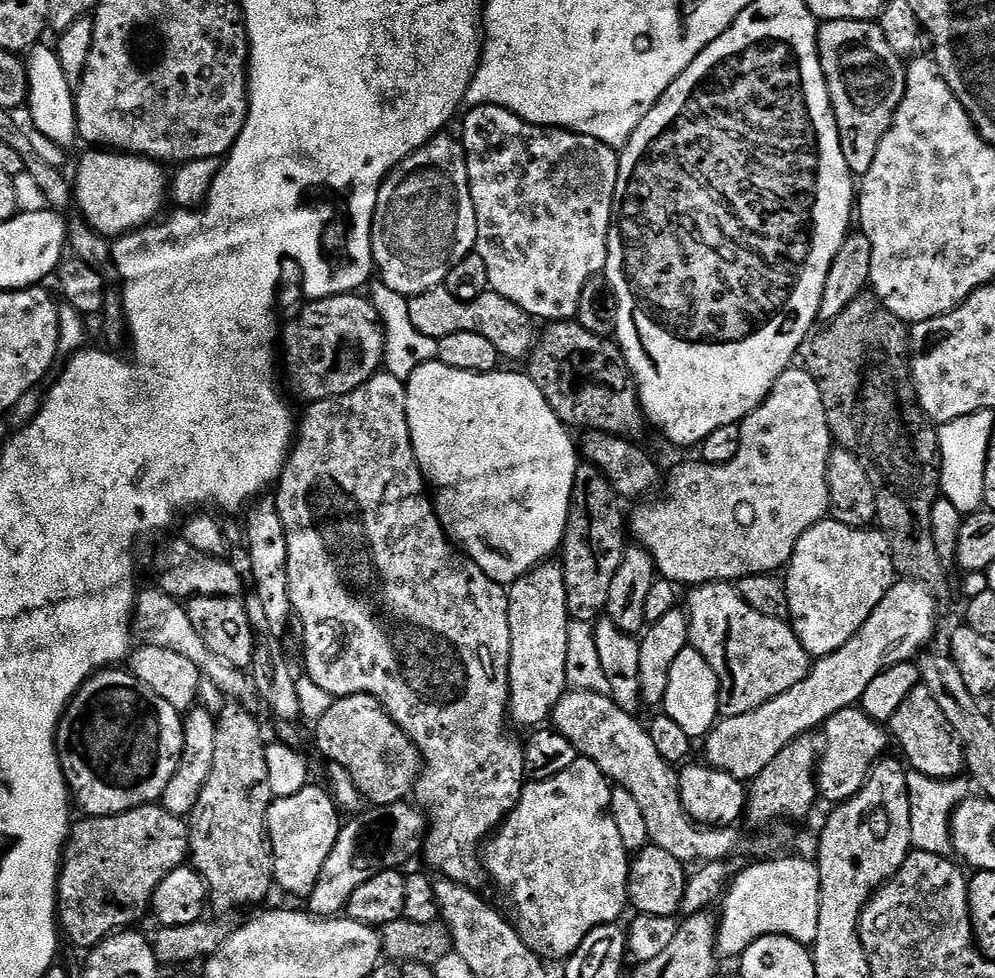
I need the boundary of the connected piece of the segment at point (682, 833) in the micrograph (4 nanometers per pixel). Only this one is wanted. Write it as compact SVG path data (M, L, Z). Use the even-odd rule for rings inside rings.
M568 690L553 706L550 724L576 747L583 759L594 762L613 785L634 794L638 807L642 809L651 844L674 854L674 858L686 866L692 866L695 860L727 861L740 844L737 829L732 826L709 828L691 820L682 806L677 769L658 754L654 742L650 742L647 727L636 719L633 713L622 710L611 696L603 692Z

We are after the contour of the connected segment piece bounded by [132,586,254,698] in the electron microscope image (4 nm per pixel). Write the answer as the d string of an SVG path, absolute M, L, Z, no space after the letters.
M152 586L139 593L136 598L136 610L132 617L132 631L135 639L140 644L149 644L150 646L162 646L174 650L176 654L182 654L184 658L190 658L194 666L200 668L200 674L203 679L214 682L218 690L222 690L225 697L244 698L248 691L253 691L249 673L247 671L230 666L226 658L218 658L206 642L202 642L202 634L194 630L194 622L190 622L190 614L187 607L181 601L175 600L172 596L167 596L161 592L159 587Z

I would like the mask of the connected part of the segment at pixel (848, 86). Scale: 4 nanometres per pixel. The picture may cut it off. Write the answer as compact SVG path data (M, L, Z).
M870 20L823 21L816 33L816 45L822 74L826 78L830 94L832 113L840 131L840 145L846 158L846 166L850 166L853 177L863 178L866 170L874 166L874 154L878 154L878 146L890 130L894 114L902 102L907 82L905 61L898 54L894 54L893 48L887 44L886 34L882 34L879 23Z

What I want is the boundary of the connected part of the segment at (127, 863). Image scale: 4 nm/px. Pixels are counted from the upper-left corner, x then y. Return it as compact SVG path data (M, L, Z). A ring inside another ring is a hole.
M159 803L143 804L113 816L89 816L73 823L64 848L64 863L60 866L60 881L56 887L58 897L58 924L83 950L91 950L107 937L131 929L150 912L152 895L158 890L158 882L170 874L170 870L185 867L189 859L189 821L170 814Z

